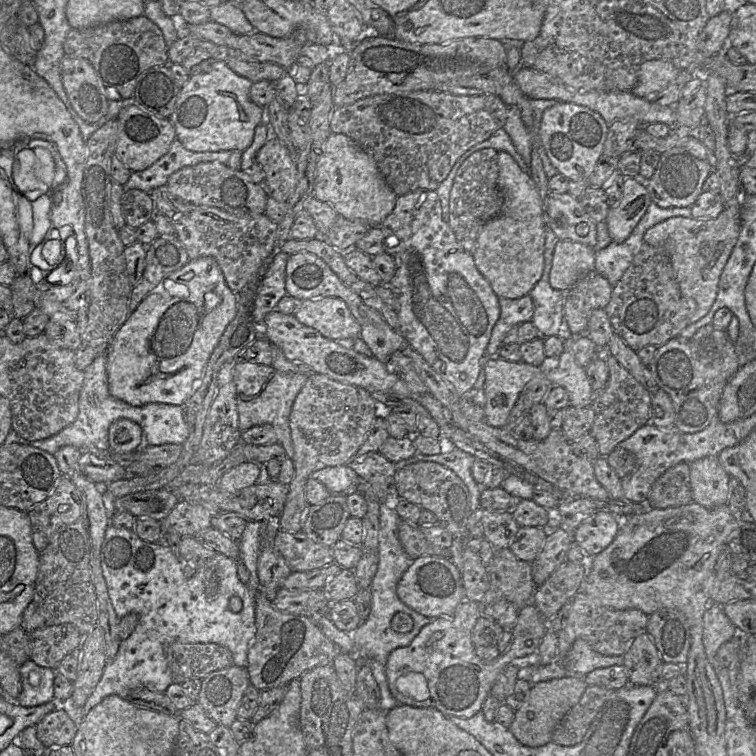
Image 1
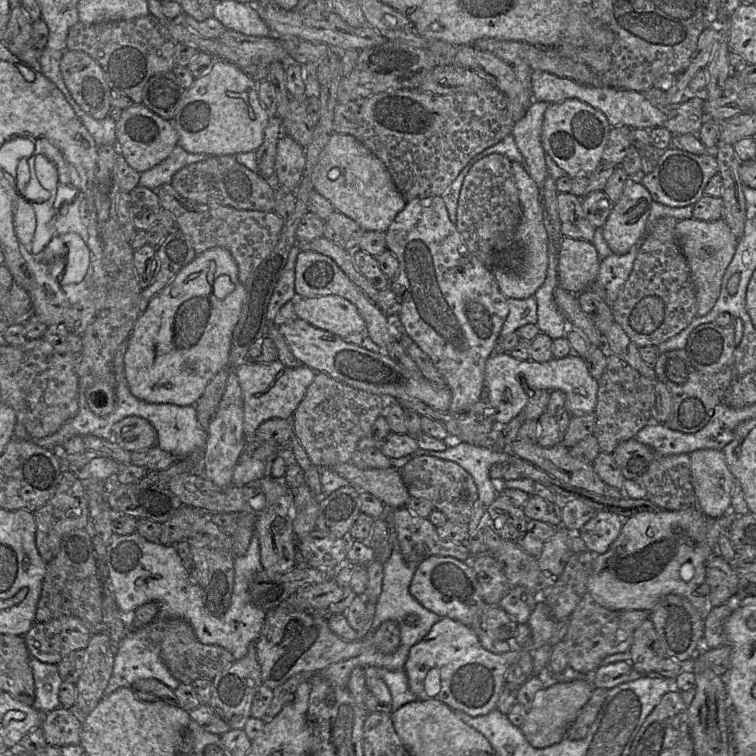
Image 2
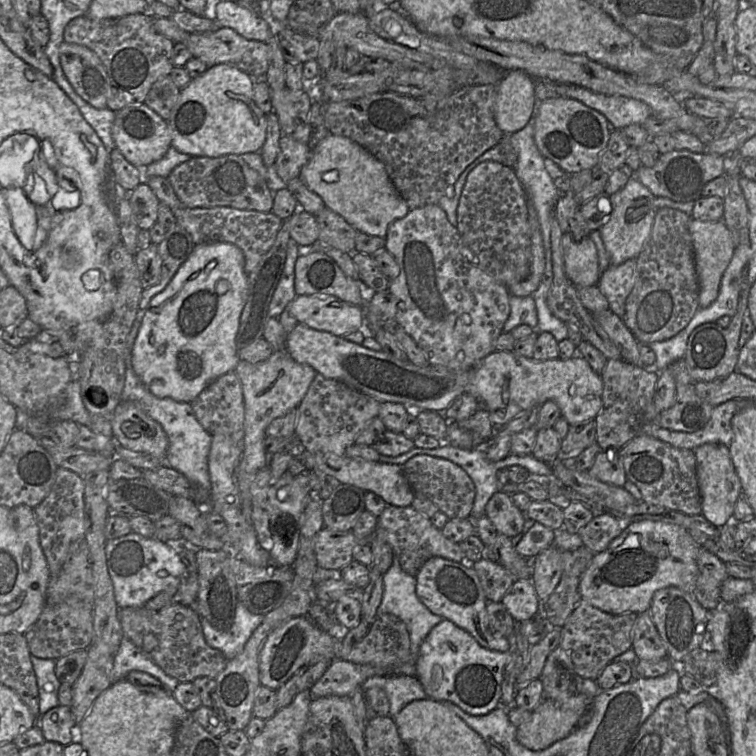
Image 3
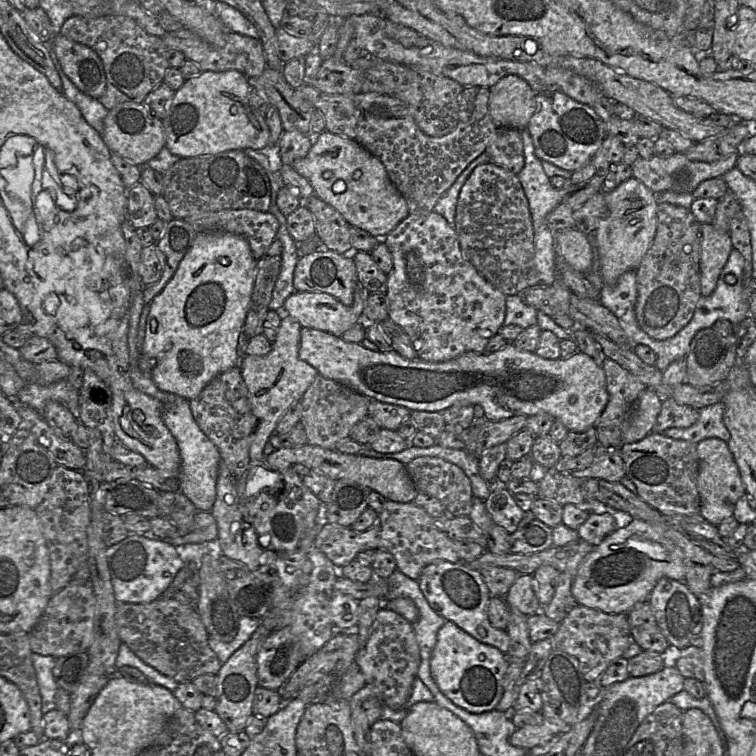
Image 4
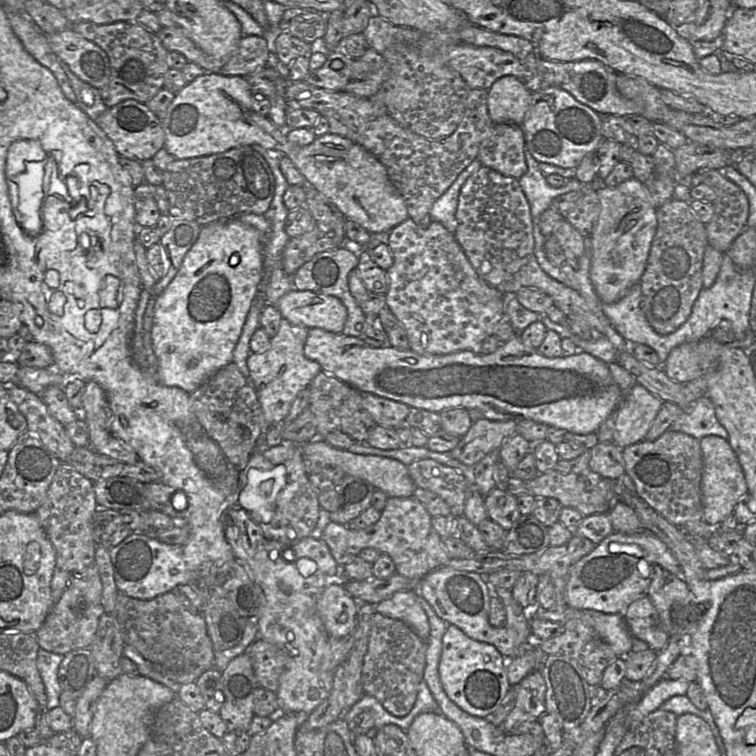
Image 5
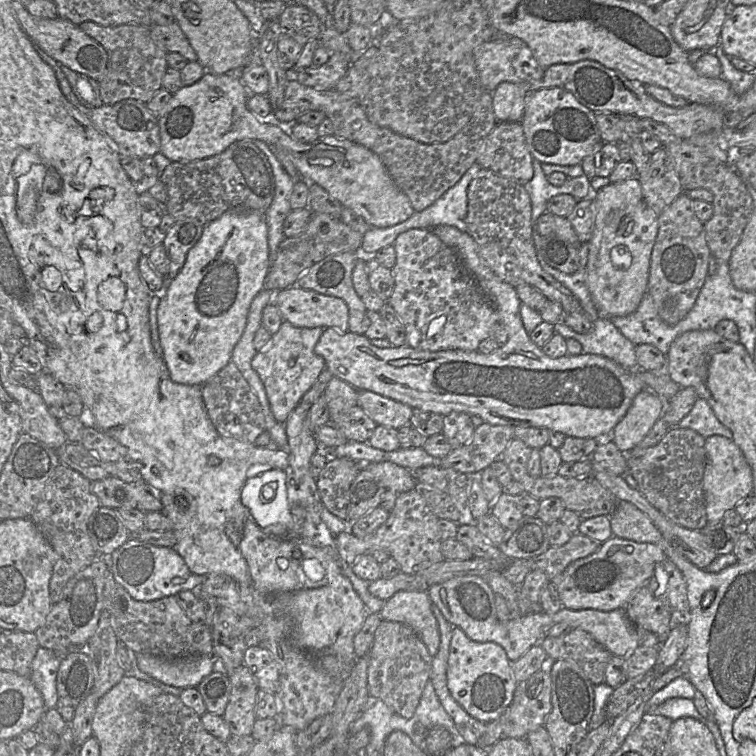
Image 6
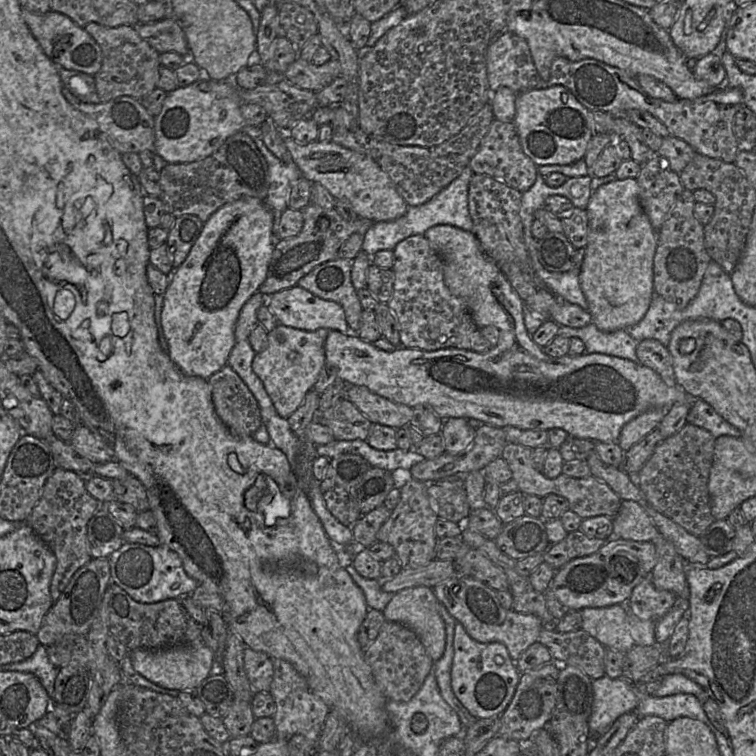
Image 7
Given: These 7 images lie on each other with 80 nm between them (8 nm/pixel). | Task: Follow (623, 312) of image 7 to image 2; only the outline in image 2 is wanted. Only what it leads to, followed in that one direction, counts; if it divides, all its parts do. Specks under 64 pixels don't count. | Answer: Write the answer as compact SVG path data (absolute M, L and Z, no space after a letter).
M628 178L619 201L602 226L611 252L623 255L646 236L646 223L653 199L639 178Z

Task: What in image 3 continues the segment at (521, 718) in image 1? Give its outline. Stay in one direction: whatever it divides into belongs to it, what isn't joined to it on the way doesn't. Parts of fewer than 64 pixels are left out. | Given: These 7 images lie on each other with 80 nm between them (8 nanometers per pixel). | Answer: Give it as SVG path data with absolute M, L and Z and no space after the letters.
M582 693L573 695L565 702L543 698L529 719L517 728L517 741L530 750L548 748L577 727L591 700Z

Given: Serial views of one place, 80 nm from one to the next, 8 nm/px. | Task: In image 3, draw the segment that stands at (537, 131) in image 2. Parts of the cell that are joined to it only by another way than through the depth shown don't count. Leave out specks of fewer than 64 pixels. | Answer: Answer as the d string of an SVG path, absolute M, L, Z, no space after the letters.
M533 116L524 128L510 134L510 143L514 148L517 161L514 168L515 175L520 181L528 201L534 206L541 228L544 251L551 251L550 241L550 213L556 211L556 204L561 196L559 190L554 186L553 180L549 176L545 165L544 157L538 150L534 139L535 116Z

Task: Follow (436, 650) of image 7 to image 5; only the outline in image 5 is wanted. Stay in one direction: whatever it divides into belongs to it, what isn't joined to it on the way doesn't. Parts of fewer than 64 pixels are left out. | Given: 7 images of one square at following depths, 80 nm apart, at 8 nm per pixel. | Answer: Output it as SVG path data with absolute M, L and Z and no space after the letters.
M414 590L393 593L375 605L376 611L406 621L423 641L428 639L430 634L428 617L421 598Z

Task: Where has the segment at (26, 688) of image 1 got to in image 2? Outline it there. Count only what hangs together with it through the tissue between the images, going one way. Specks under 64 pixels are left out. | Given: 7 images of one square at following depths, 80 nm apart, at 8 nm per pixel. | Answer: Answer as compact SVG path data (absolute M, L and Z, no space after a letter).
M30 654L29 665L35 687L35 699L31 707L44 713L59 707L59 687L62 679L57 664L41 662Z

